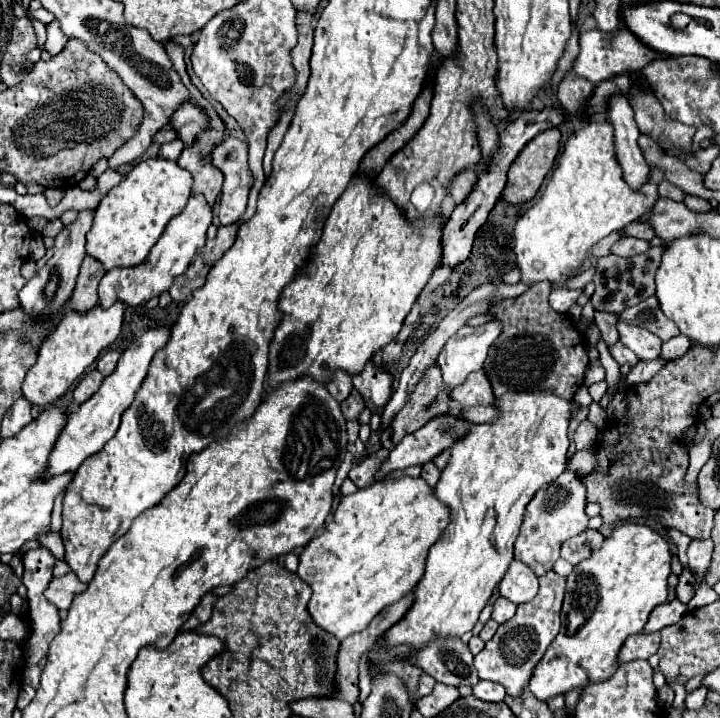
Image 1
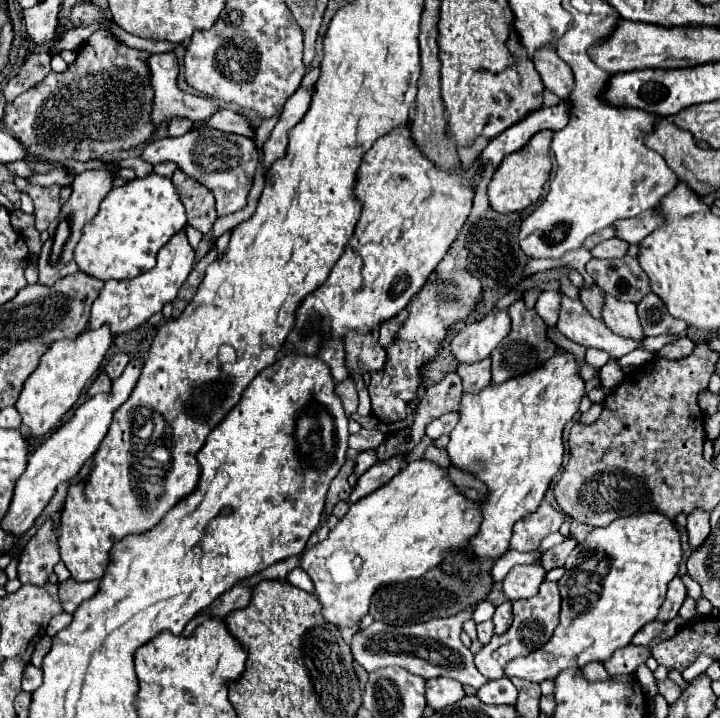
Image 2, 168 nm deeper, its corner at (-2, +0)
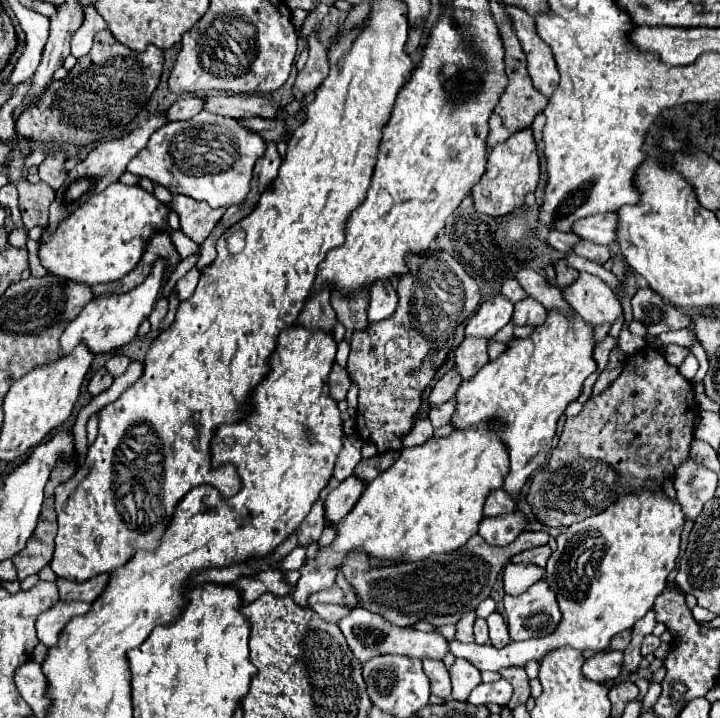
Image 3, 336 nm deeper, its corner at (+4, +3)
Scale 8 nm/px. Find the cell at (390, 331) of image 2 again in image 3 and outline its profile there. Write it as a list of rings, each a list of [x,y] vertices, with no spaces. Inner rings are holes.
[[[377,282],[371,286],[369,292],[369,322],[385,320],[393,316],[397,308],[397,290],[391,286],[391,282]]]

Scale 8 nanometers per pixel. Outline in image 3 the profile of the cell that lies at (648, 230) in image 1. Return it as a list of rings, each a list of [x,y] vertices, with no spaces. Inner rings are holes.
[[[551,230],[551,232],[549,232],[547,242],[549,242],[549,246],[553,246],[555,250],[561,250],[561,252],[565,252],[565,254],[567,254],[567,252],[571,252],[571,250],[575,248],[575,244],[577,244],[577,242],[581,242],[581,238],[579,238],[577,234],[573,234],[573,232],[563,234],[563,232]]]

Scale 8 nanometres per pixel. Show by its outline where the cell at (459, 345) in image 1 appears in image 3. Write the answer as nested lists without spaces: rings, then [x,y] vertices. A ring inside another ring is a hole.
[[[501,294],[485,300],[479,310],[467,320],[465,336],[491,340],[513,316],[513,304]]]

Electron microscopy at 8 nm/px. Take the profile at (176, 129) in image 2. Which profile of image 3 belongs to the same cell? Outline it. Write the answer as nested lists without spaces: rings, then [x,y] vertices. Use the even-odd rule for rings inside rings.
[[[181,98],[177,100],[169,110],[167,110],[167,120],[169,122],[179,122],[179,120],[189,120],[197,112],[201,112],[203,100],[201,98]]]

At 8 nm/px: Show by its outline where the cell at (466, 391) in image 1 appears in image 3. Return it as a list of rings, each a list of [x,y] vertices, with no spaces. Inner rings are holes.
[[[465,338],[463,344],[455,350],[455,368],[463,380],[471,380],[471,376],[481,370],[487,362],[487,340]]]

